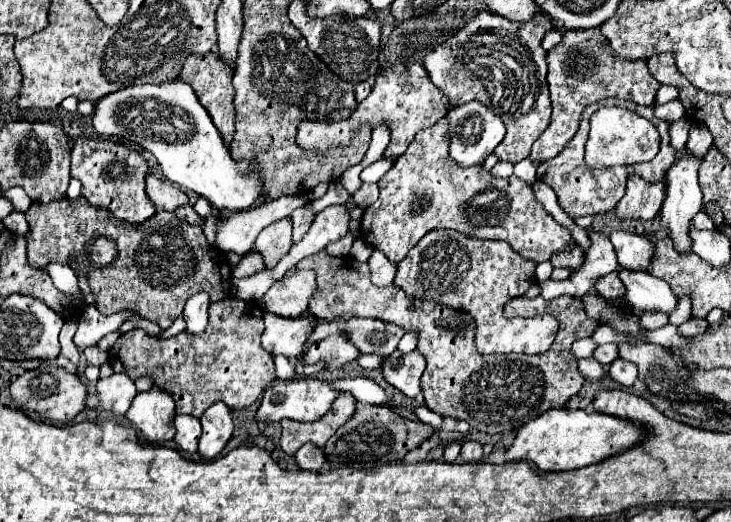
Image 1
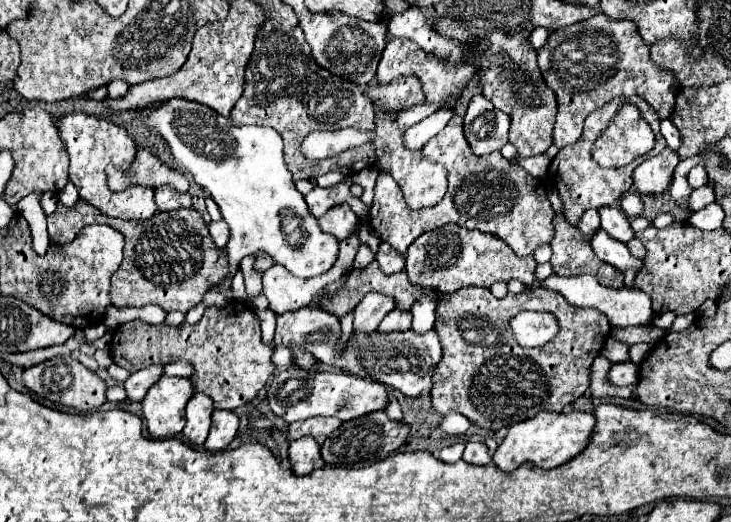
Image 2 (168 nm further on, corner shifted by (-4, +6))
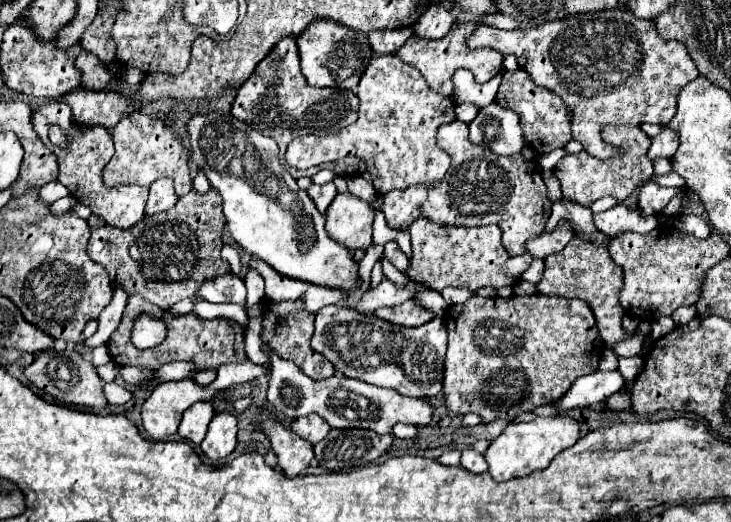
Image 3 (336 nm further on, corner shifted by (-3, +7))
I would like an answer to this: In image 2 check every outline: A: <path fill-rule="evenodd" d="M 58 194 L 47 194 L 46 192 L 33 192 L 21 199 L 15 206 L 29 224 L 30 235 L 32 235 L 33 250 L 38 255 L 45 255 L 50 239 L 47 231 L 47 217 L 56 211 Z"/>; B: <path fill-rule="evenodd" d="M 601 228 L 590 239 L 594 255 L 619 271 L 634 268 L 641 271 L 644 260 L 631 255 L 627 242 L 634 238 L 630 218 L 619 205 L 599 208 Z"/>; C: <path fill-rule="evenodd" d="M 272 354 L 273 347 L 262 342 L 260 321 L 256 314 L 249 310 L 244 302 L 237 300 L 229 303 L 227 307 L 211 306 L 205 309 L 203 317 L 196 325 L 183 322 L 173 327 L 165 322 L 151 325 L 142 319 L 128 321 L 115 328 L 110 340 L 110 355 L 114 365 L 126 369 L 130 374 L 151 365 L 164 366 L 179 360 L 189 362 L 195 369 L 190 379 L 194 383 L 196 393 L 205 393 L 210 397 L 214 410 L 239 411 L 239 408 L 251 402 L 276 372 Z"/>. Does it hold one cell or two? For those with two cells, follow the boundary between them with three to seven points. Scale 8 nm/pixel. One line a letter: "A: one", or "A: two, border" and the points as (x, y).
A: two, border (44, 192), (40, 196), (39, 201), (42, 210), (47, 216)
B: two, border (601, 228), (613, 237), (625, 244)
C: one

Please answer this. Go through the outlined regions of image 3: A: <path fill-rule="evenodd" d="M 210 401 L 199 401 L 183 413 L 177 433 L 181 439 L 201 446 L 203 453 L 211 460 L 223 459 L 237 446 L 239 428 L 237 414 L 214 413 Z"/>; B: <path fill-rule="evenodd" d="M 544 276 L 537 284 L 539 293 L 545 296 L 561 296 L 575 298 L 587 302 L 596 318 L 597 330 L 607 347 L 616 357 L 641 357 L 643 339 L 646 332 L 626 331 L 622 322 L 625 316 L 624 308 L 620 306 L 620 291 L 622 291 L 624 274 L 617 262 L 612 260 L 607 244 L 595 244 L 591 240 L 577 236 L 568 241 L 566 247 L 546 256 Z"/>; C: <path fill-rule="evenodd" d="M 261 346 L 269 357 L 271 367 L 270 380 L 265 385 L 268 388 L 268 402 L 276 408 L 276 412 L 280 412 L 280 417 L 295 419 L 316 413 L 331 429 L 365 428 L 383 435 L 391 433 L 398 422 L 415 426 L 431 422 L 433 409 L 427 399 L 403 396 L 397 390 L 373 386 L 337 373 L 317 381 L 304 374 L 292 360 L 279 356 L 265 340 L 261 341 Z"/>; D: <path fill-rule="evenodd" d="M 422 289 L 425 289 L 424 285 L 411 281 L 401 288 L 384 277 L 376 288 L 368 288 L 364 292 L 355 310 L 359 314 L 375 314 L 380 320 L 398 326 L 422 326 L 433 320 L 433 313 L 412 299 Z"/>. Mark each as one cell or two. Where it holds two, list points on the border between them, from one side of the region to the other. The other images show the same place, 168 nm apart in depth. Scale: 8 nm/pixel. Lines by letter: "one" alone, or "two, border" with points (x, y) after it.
A: two, border (215, 414), (209, 421), (201, 444)
B: two, border (638, 331), (633, 337), (618, 341), (611, 349)
C: one
D: two, border (411, 299), (393, 306), (382, 306), (375, 313)

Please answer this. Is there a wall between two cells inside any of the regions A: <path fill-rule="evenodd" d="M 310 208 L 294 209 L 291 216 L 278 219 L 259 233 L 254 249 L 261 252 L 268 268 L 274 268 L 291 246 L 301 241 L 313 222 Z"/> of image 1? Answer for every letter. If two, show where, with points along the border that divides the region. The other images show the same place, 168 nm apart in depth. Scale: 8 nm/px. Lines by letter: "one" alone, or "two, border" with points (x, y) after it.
A: two, border (290, 216), (292, 220), (291, 240), (294, 243)

